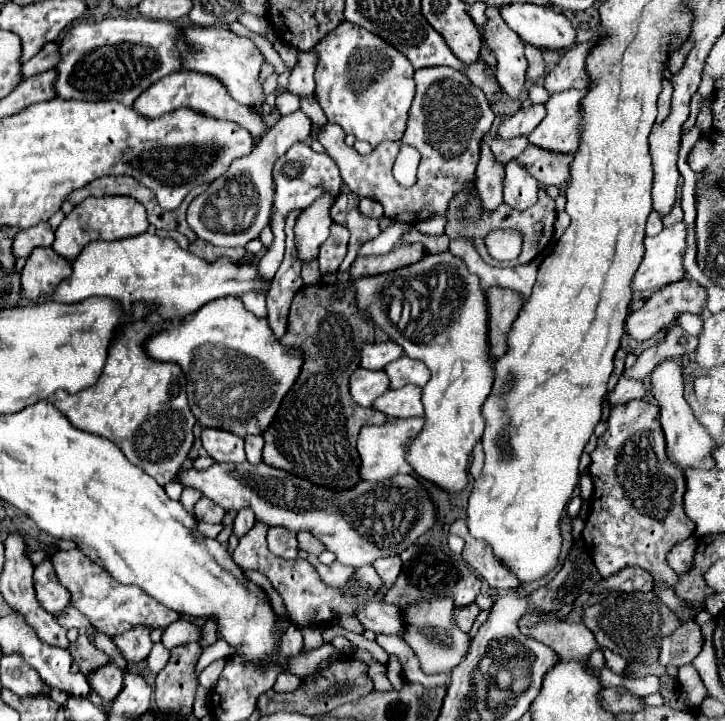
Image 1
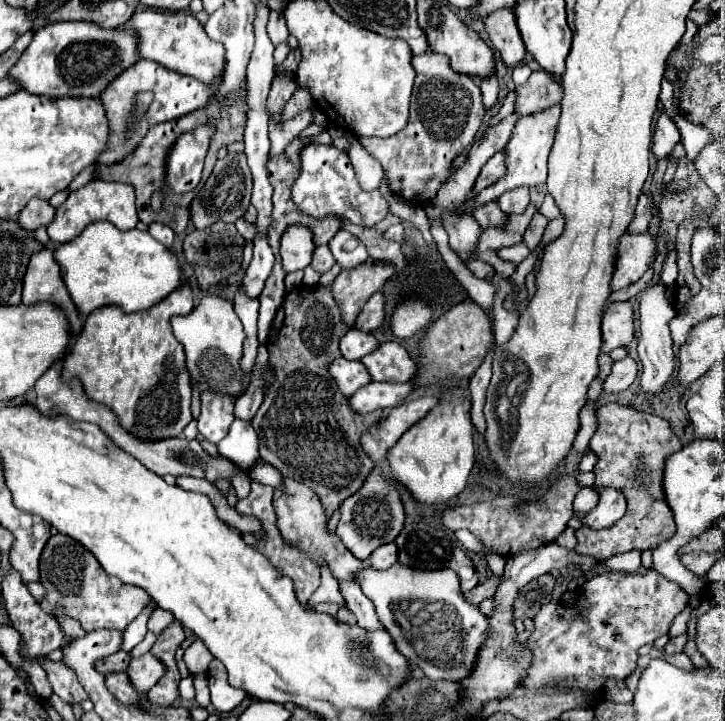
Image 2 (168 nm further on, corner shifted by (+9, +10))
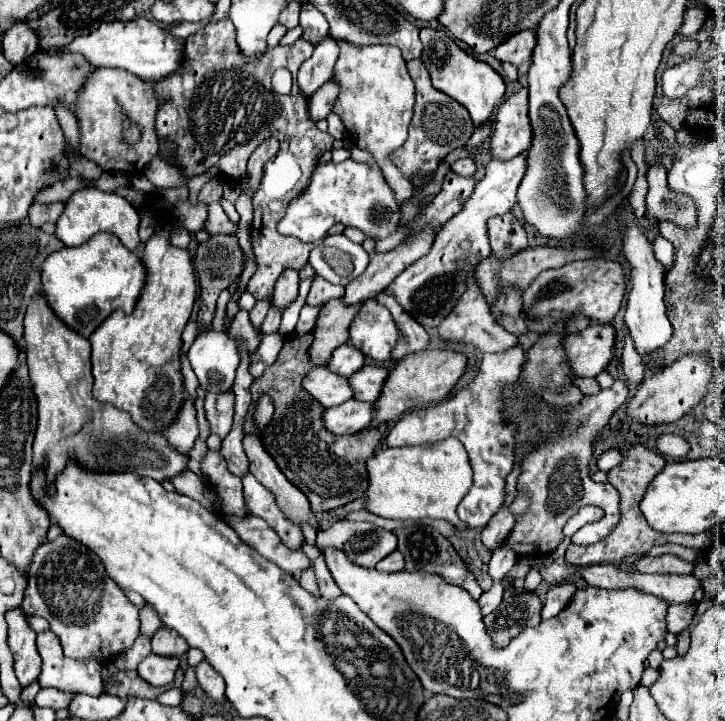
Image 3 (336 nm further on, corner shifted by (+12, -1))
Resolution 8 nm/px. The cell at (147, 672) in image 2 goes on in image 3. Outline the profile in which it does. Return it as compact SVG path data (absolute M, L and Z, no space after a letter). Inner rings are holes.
M150 654L144 662L138 664L138 674L152 686L166 686L174 680L178 664L180 664L180 658L176 656L164 658L164 656Z

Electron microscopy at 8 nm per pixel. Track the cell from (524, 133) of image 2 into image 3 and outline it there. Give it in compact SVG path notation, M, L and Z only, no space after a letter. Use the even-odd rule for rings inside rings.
M520 154L514 160L490 160L486 176L476 184L464 208L436 234L430 252L410 264L404 272L400 272L386 288L386 292L392 294L400 302L400 306L410 316L414 316L418 324L422 324L424 328L436 328L466 292L470 270L474 270L476 264L490 254L486 222L490 216L502 216L512 210L512 206L516 204L516 190L524 172L526 154Z

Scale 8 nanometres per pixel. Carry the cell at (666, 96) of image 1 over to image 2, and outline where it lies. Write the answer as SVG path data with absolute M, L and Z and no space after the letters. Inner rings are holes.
M661 111L655 121L655 131L653 131L653 153L657 159L667 157L667 153L675 147L675 143L681 139L681 133L675 125L675 121Z

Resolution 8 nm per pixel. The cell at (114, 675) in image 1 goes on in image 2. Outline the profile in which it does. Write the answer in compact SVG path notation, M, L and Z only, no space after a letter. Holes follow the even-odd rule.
M107 673L107 675L105 675L105 685L107 685L107 689L109 689L121 703L131 705L131 703L141 703L141 701L147 699L145 695L139 697L139 695L135 693L135 689L133 689L131 683L129 683L127 673Z

